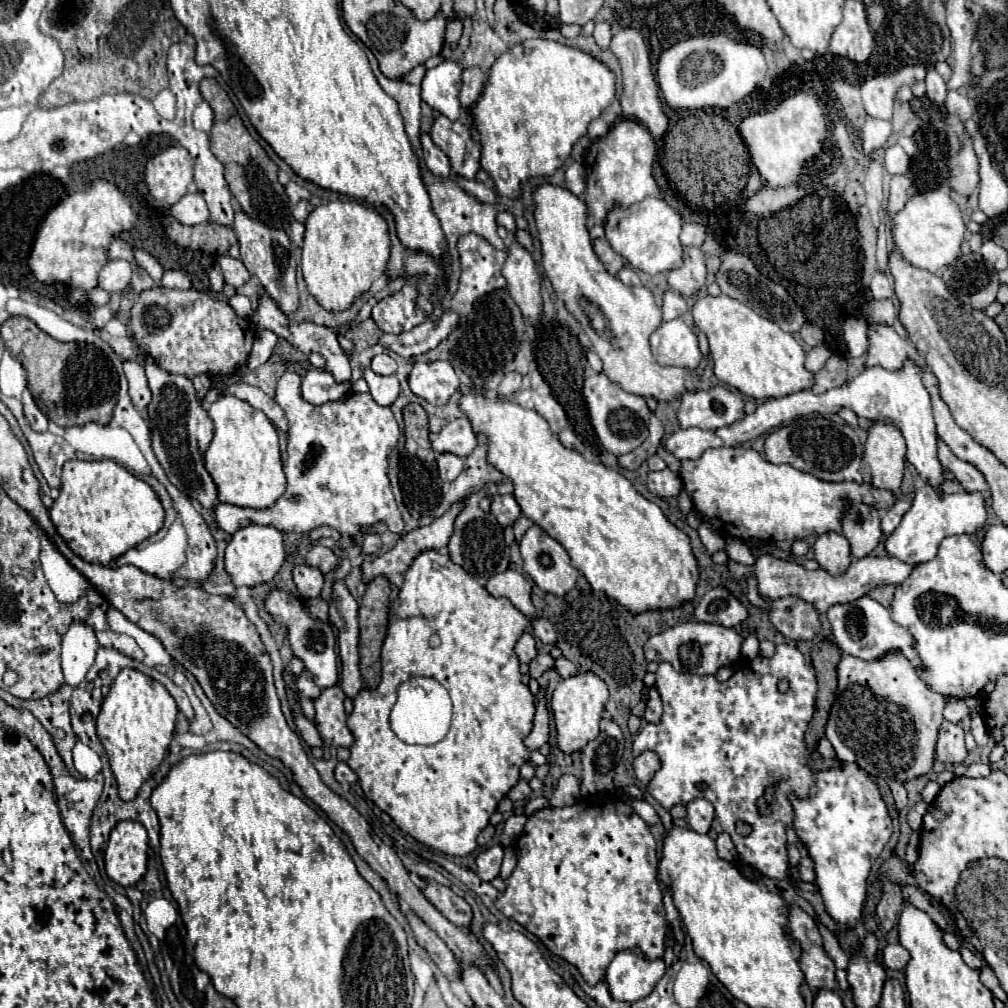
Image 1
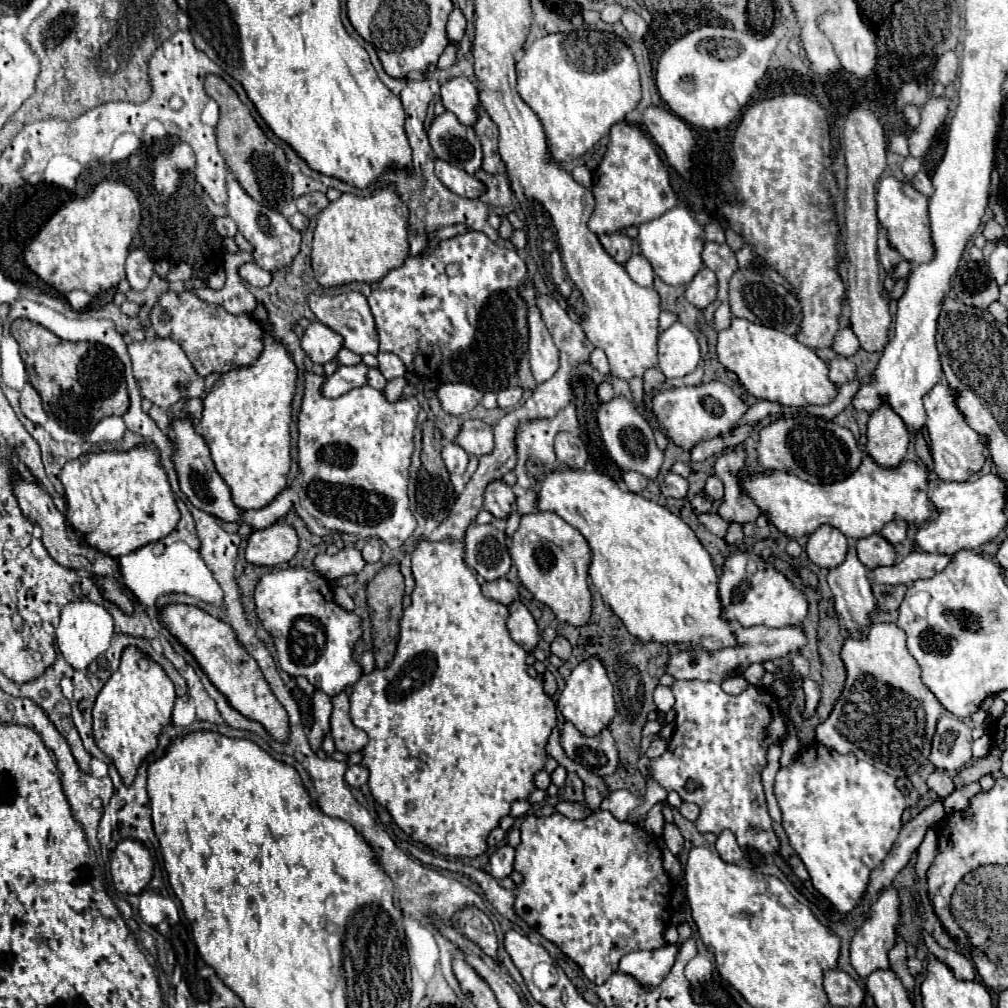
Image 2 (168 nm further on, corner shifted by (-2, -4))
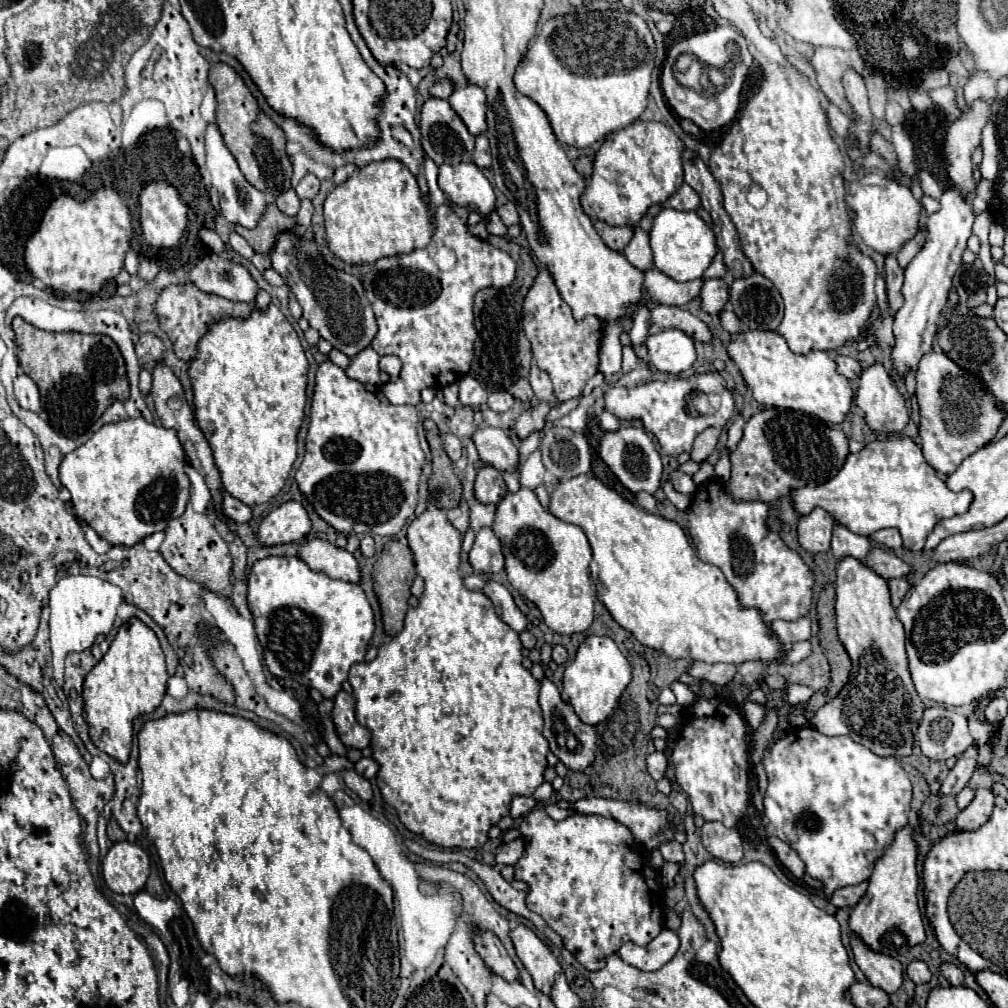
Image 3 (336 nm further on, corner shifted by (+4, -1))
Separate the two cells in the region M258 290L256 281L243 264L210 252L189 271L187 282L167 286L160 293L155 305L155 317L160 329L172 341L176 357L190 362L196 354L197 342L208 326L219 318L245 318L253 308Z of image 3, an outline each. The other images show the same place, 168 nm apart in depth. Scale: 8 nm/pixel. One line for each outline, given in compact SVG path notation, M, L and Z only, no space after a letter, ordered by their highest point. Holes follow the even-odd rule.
M208 253L189 271L189 282L206 293L214 293L241 303L254 305L259 287L248 269L241 263Z
M192 282L178 283L177 285L167 286L160 293L155 305L155 317L159 321L159 327L168 335L173 343L173 350L180 360L190 362L196 354L197 342L200 341L202 334L208 330L208 326L219 318L226 317L243 317L249 314L253 306L248 303L230 301L206 293L198 289Z

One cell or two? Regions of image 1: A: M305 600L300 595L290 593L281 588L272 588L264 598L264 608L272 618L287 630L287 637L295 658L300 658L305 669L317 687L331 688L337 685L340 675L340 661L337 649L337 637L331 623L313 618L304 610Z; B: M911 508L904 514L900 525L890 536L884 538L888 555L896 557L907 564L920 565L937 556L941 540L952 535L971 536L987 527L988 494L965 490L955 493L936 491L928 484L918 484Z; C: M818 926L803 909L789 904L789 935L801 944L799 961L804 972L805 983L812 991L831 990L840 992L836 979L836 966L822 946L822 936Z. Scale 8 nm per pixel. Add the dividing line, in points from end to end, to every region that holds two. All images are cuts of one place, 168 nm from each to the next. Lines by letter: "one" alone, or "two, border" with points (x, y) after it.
A: one
B: one
C: one

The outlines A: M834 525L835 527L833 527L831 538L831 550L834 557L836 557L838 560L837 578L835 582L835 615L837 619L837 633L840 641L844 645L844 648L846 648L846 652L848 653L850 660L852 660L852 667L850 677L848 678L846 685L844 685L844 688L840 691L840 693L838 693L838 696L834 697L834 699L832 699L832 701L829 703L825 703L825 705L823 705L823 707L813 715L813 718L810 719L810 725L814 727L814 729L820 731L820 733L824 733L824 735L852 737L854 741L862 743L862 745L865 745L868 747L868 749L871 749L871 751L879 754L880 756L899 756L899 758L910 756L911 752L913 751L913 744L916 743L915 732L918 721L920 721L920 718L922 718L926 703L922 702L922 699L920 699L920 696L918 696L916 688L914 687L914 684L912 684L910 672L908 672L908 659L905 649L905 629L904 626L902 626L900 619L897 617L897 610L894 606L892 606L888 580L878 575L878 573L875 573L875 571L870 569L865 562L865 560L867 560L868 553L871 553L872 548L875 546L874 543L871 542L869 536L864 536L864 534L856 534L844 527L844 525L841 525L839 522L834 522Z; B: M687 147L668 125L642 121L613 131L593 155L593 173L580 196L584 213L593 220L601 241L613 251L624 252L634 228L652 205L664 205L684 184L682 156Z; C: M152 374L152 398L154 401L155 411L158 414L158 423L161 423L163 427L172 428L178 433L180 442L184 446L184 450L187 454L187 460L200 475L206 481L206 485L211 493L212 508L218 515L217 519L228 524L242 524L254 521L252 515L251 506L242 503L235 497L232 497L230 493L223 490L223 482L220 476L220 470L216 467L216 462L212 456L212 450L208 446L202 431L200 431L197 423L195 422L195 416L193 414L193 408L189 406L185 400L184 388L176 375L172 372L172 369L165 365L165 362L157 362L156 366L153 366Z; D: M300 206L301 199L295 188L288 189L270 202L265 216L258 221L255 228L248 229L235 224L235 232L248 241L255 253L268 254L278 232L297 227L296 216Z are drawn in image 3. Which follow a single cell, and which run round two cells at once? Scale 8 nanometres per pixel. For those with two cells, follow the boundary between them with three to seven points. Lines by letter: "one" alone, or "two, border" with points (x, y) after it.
A: two, border (838, 560), (842, 556), (851, 555), (864, 561)
B: two, border (593, 220), (600, 219), (612, 225), (627, 225), (633, 228)
C: two, border (223, 490), (222, 511), (233, 522)
D: two, border (272, 202), (286, 214), (295, 216)

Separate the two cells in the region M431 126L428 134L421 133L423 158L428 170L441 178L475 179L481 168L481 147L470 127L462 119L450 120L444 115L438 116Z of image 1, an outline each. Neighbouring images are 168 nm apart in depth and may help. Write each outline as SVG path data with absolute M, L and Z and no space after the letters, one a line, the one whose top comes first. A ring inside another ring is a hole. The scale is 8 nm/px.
M438 116L431 125L432 142L448 156L454 178L475 179L481 168L481 147L462 119L450 120Z
M421 133L421 146L426 167L432 174L441 178L454 178L450 159L432 142L429 133Z

